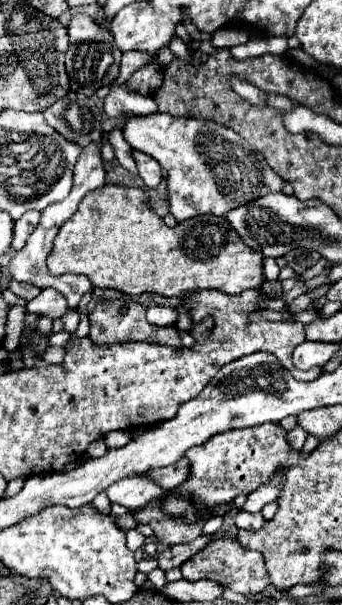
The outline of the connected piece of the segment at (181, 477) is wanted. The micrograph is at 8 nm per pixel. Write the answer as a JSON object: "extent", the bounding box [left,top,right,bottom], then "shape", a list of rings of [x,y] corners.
{"extent":[146,457,190,491],"shape":[[[184,457],[184,459],[180,459],[180,461],[174,463],[174,465],[168,465],[168,467],[164,467],[164,469],[152,469],[152,471],[148,471],[146,475],[152,475],[152,479],[154,479],[156,483],[160,483],[164,489],[172,491],[172,489],[176,489],[180,483],[186,483],[186,481],[188,481],[190,463],[188,463],[188,459]]]}

